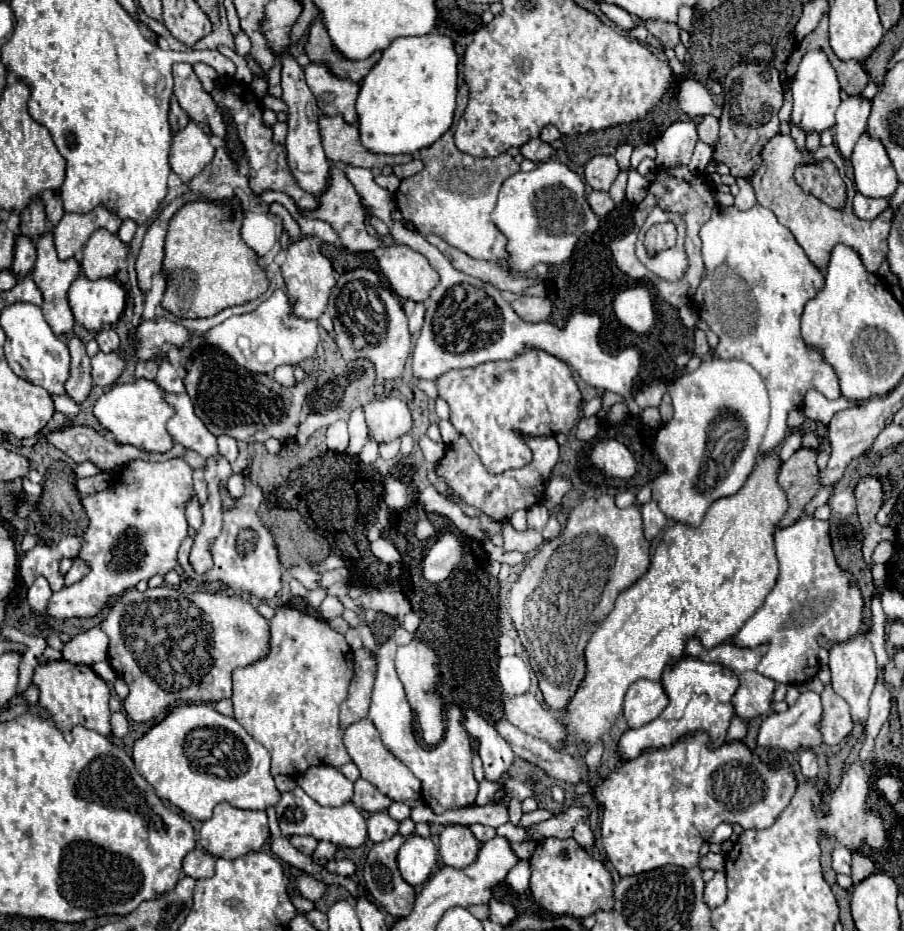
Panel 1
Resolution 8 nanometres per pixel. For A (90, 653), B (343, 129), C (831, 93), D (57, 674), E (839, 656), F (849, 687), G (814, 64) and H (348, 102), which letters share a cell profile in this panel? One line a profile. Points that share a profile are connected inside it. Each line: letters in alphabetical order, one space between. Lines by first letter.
A
B
C G
D
E F
H

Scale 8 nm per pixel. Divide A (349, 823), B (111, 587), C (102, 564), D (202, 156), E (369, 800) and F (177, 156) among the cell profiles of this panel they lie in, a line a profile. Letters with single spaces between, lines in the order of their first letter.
A
B C
D F
E

